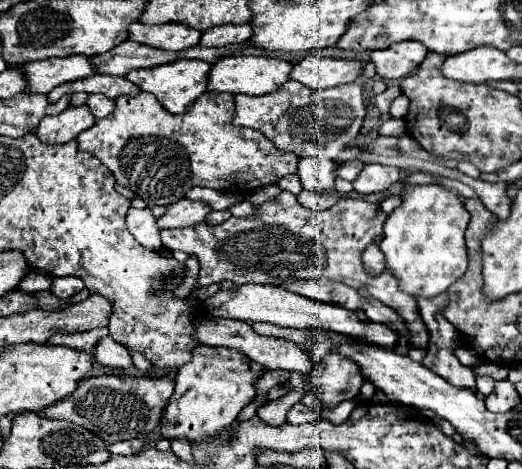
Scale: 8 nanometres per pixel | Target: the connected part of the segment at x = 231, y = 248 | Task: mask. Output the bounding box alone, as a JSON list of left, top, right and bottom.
[161,192,429,348]

